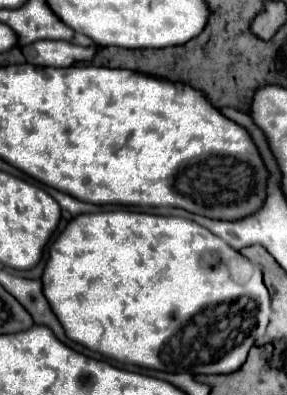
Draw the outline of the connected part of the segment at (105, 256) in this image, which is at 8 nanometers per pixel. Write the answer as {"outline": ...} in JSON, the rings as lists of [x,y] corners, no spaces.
{"outline":[[[115,210],[115,212],[97,212],[97,214],[79,214],[75,216],[65,230],[57,236],[57,240],[49,248],[49,258],[43,270],[43,292],[49,300],[55,316],[59,312],[59,322],[67,334],[69,340],[83,344],[85,348],[93,352],[101,352],[107,358],[135,364],[141,368],[153,368],[153,370],[165,370],[165,372],[187,372],[187,374],[229,374],[243,366],[249,348],[255,344],[259,336],[265,334],[265,328],[269,324],[269,292],[263,284],[261,270],[255,268],[253,276],[245,284],[237,284],[229,274],[229,260],[237,258],[235,250],[225,244],[215,234],[207,232],[203,226],[193,224],[185,218],[173,218],[173,216],[153,216],[153,214],[141,214],[141,212],[127,212],[127,210]]]}

